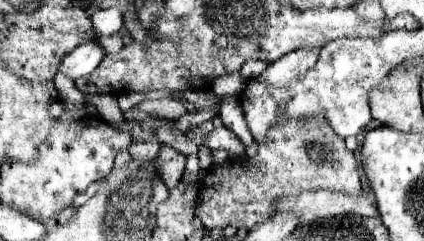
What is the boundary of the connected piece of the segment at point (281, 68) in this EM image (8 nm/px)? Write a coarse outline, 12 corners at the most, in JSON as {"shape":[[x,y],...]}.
{"shape":[[298,48],[272,62],[260,78],[274,86],[302,76],[318,48]]}

